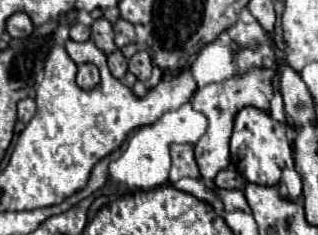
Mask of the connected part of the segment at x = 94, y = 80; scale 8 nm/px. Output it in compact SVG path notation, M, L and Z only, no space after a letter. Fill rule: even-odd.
M80 64L78 66L78 76L76 76L76 82L82 90L92 90L98 82L100 82L100 76L98 76L98 68L94 64Z

